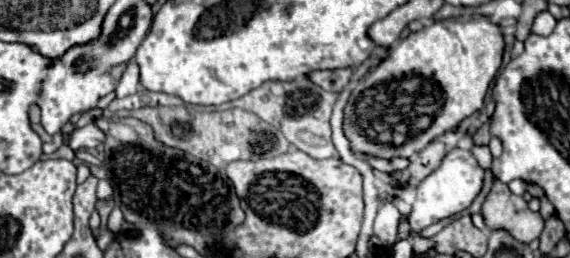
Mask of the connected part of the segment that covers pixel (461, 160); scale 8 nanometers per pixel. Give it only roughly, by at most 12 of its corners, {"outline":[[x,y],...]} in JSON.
{"outline":[[454,148],[418,184],[408,218],[422,228],[466,210],[484,170]]}

